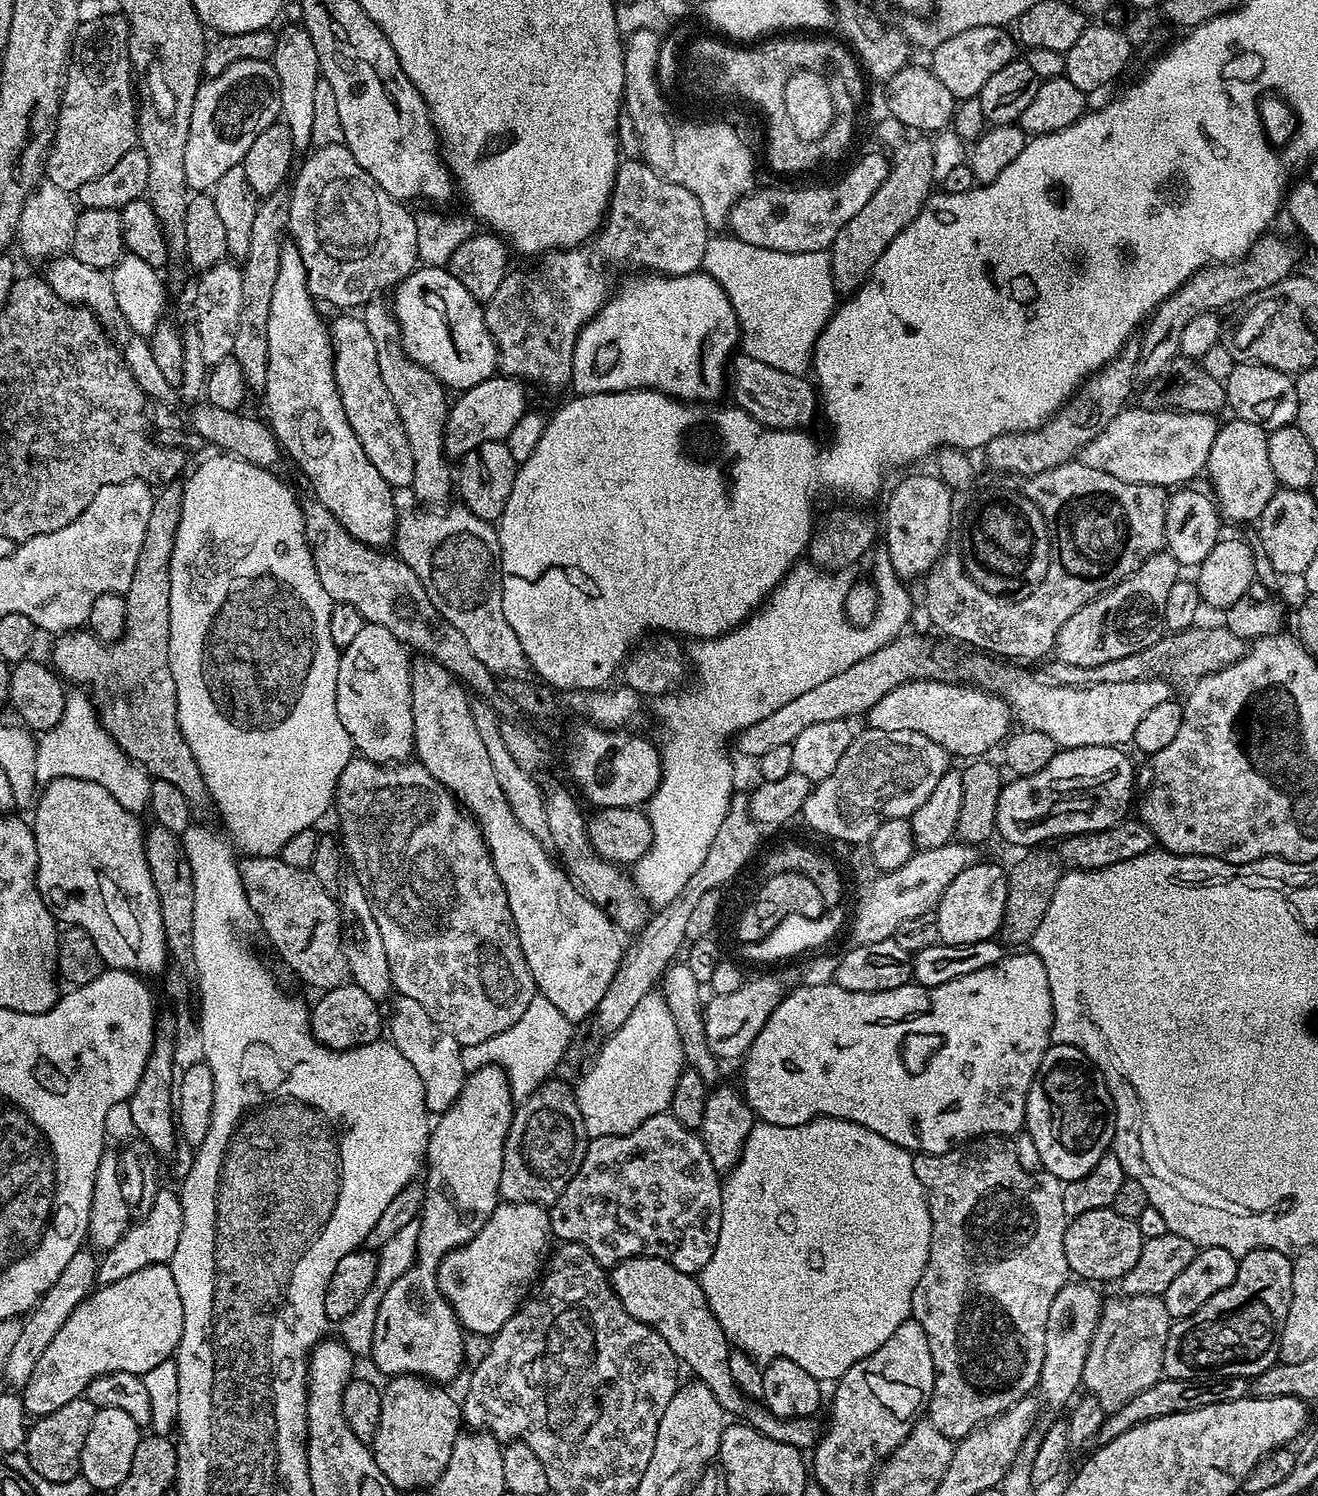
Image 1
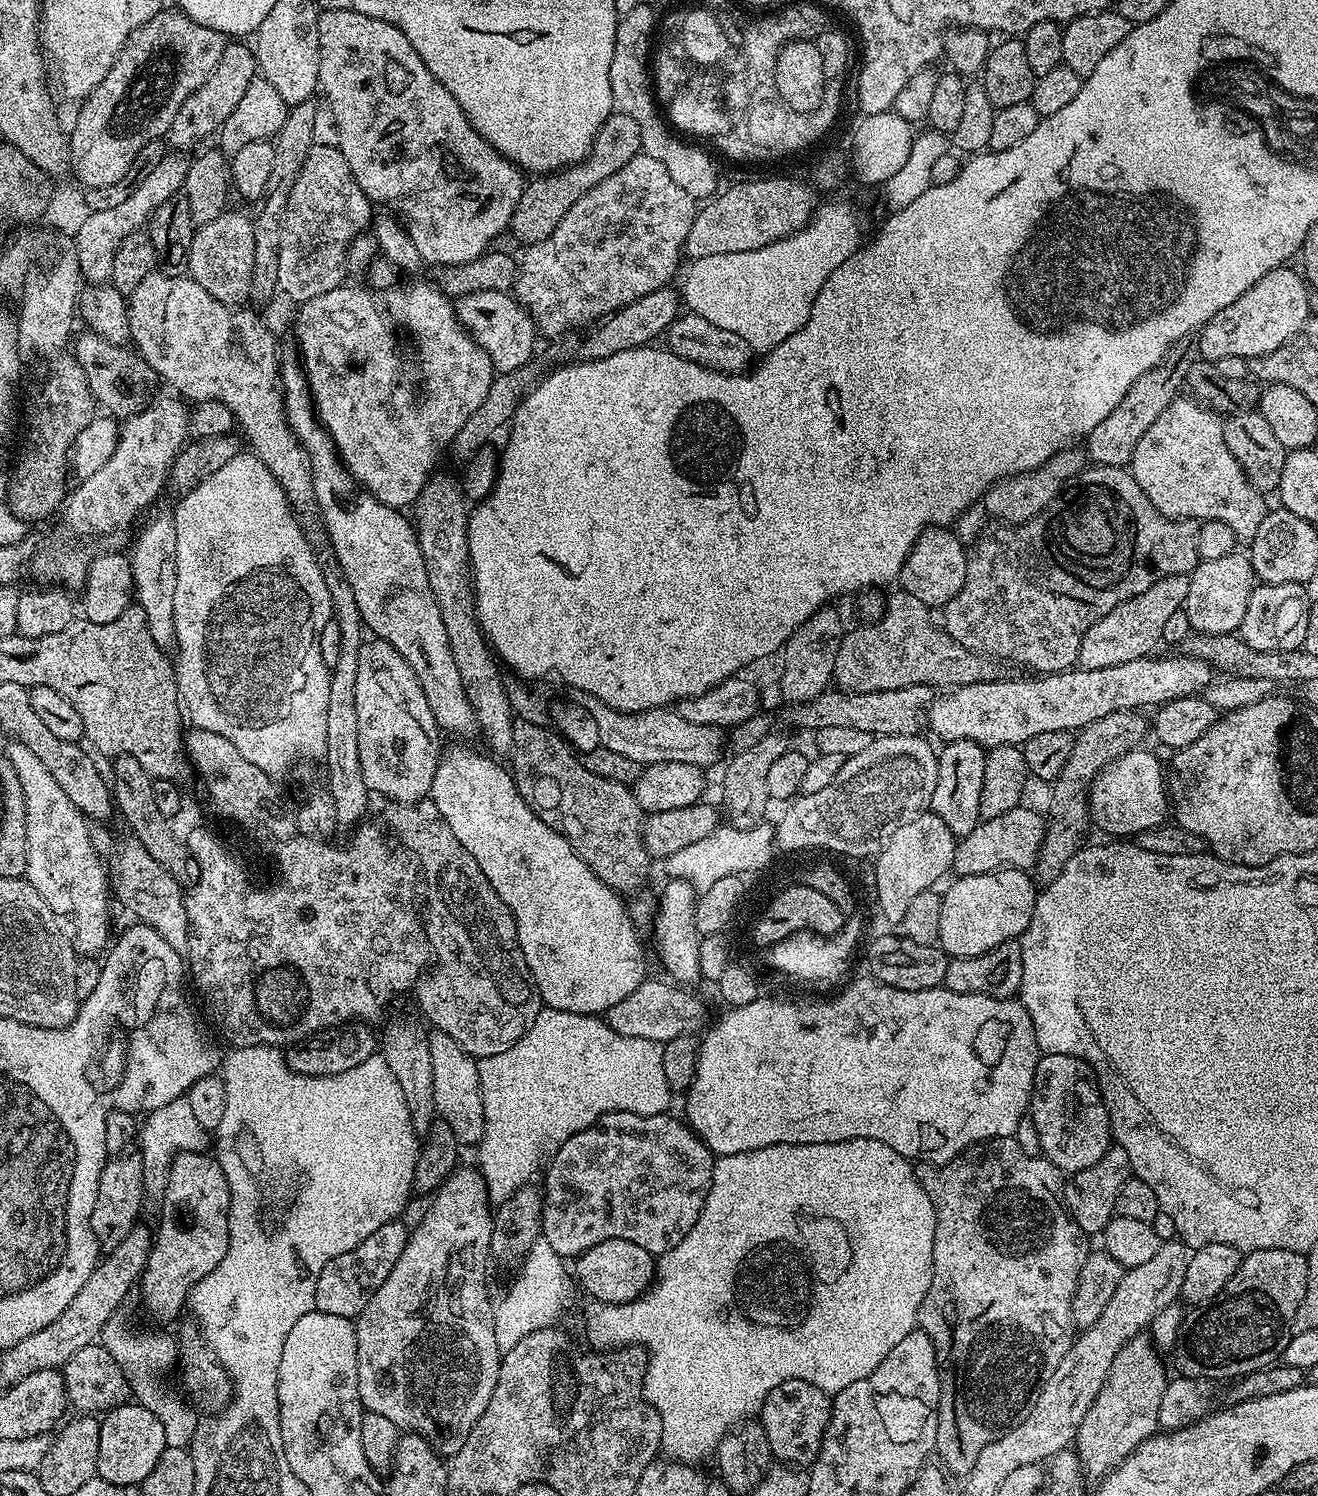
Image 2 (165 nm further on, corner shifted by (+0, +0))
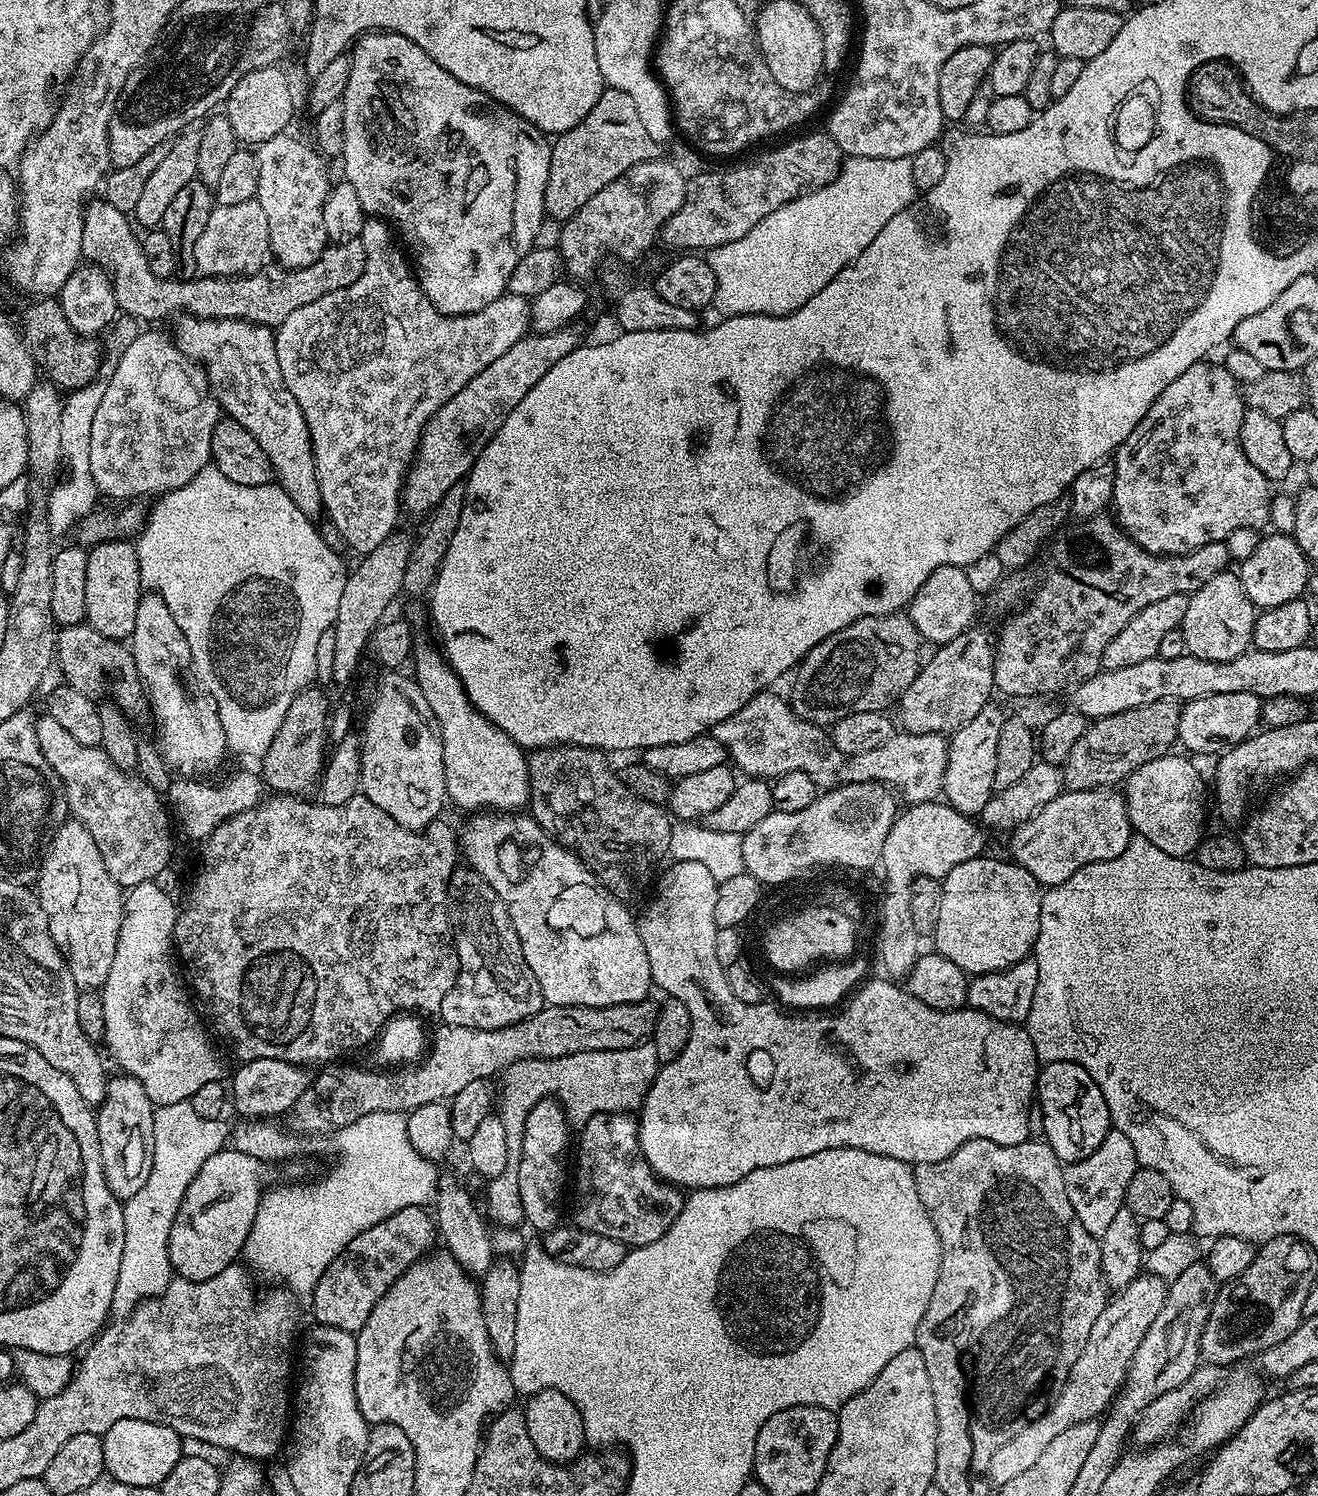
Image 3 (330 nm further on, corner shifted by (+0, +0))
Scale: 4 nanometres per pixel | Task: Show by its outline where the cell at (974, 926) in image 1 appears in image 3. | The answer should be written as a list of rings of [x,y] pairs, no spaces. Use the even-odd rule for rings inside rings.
[[[981,854],[970,862],[962,862],[962,866],[954,866],[942,881],[942,910],[938,913],[938,926],[934,933],[935,951],[950,958],[954,966],[972,976],[1006,970],[1014,966],[1014,962],[1029,959],[1036,946],[1042,918],[1041,895],[1042,886],[1034,874],[1011,859],[991,860],[988,854]]]

